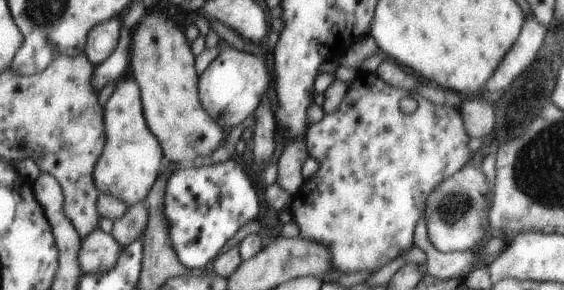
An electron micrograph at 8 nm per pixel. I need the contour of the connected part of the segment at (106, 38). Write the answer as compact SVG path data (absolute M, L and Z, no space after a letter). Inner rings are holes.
M110 18L90 30L84 52L94 66L98 67L114 53L119 44L120 28L120 22Z

